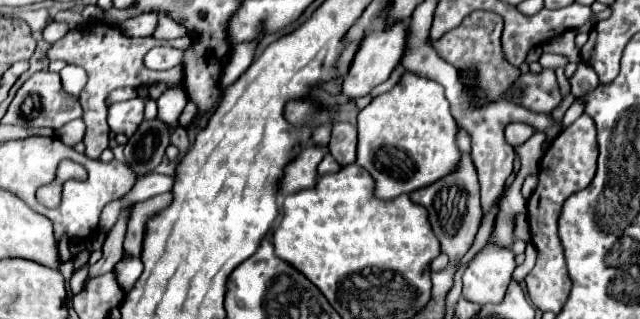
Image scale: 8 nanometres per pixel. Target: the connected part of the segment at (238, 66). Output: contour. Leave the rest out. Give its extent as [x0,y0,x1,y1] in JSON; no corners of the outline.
[219,40,259,88]

